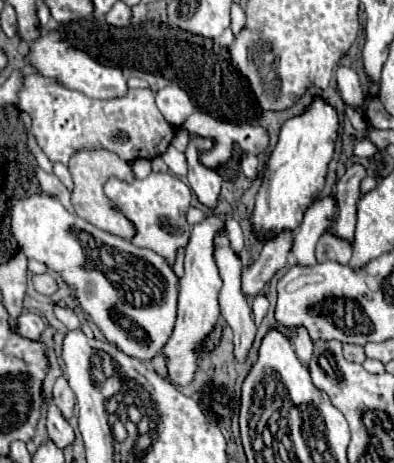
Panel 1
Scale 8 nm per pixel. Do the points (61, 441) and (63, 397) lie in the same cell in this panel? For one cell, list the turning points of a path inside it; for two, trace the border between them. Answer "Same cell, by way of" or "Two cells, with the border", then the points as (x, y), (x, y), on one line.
Two cells, with the border (52, 398), (54, 400), (54, 403), (60, 408), (62, 415), (67, 420), (71, 421)

